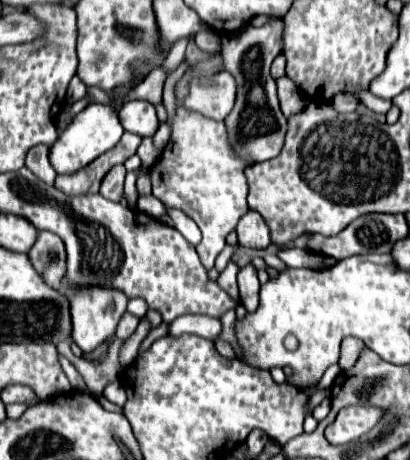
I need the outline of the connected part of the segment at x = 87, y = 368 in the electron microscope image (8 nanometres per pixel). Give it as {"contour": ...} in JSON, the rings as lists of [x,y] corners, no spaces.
{"contour":[[[70,339],[64,340],[58,344],[58,353],[65,356],[76,369],[80,371],[80,375],[83,377],[84,382],[88,389],[94,393],[94,395],[100,395],[102,389],[116,381],[120,377],[120,363],[118,363],[118,351],[120,347],[124,345],[126,339],[114,339],[112,341],[112,349],[108,349],[104,353],[104,357],[100,359],[100,365],[96,366],[91,361],[84,360],[81,357],[75,356],[70,350]]]}

